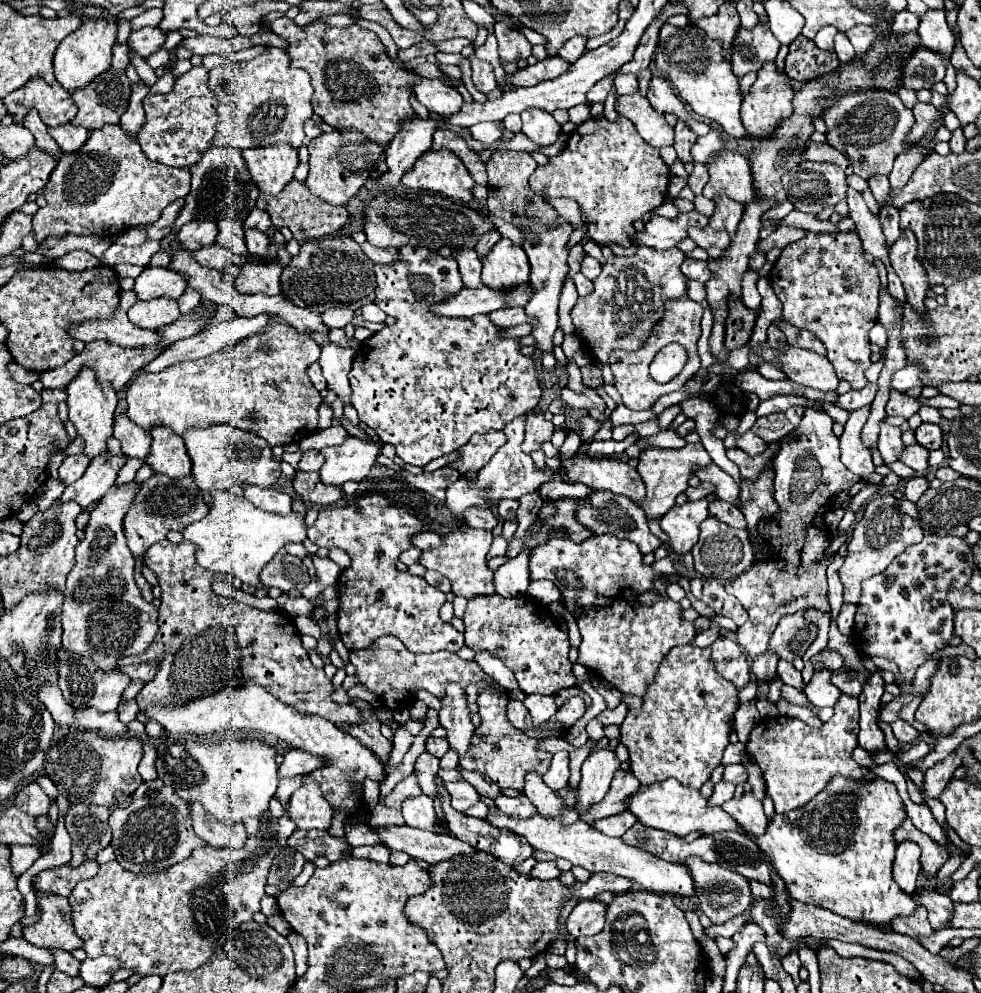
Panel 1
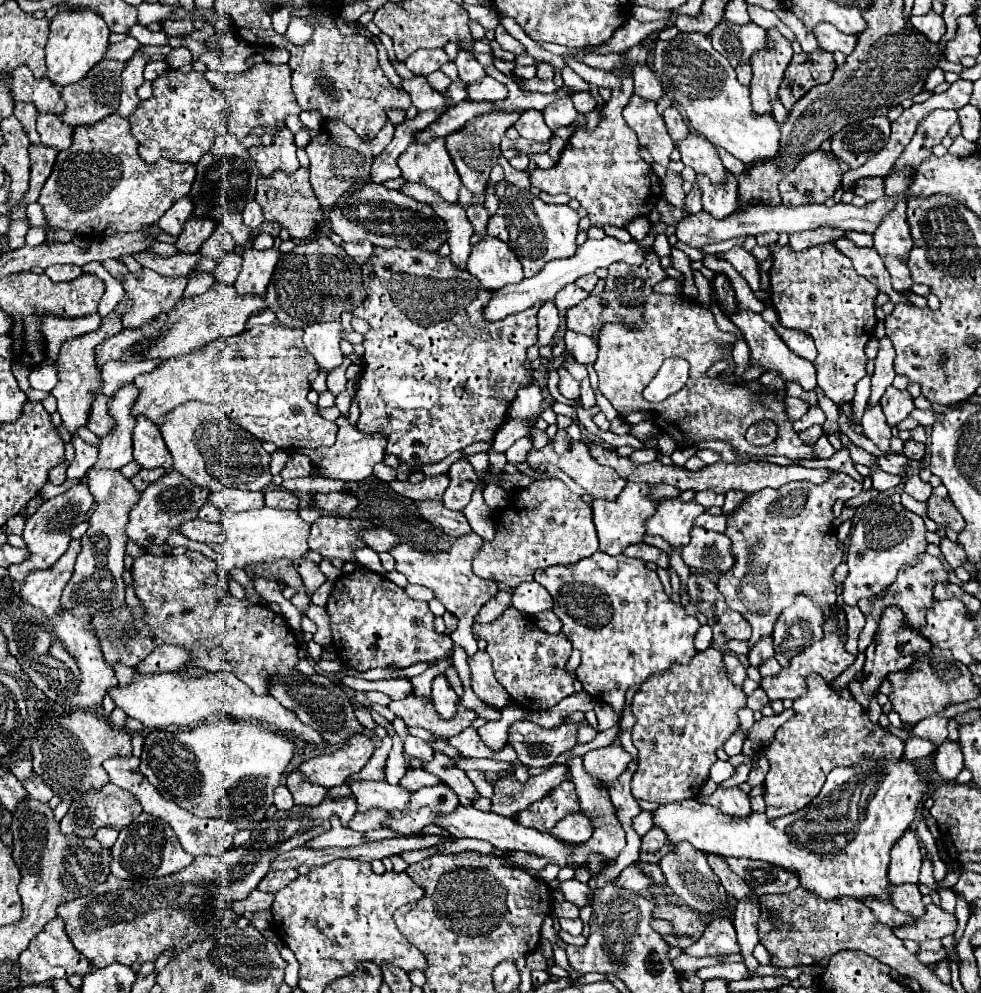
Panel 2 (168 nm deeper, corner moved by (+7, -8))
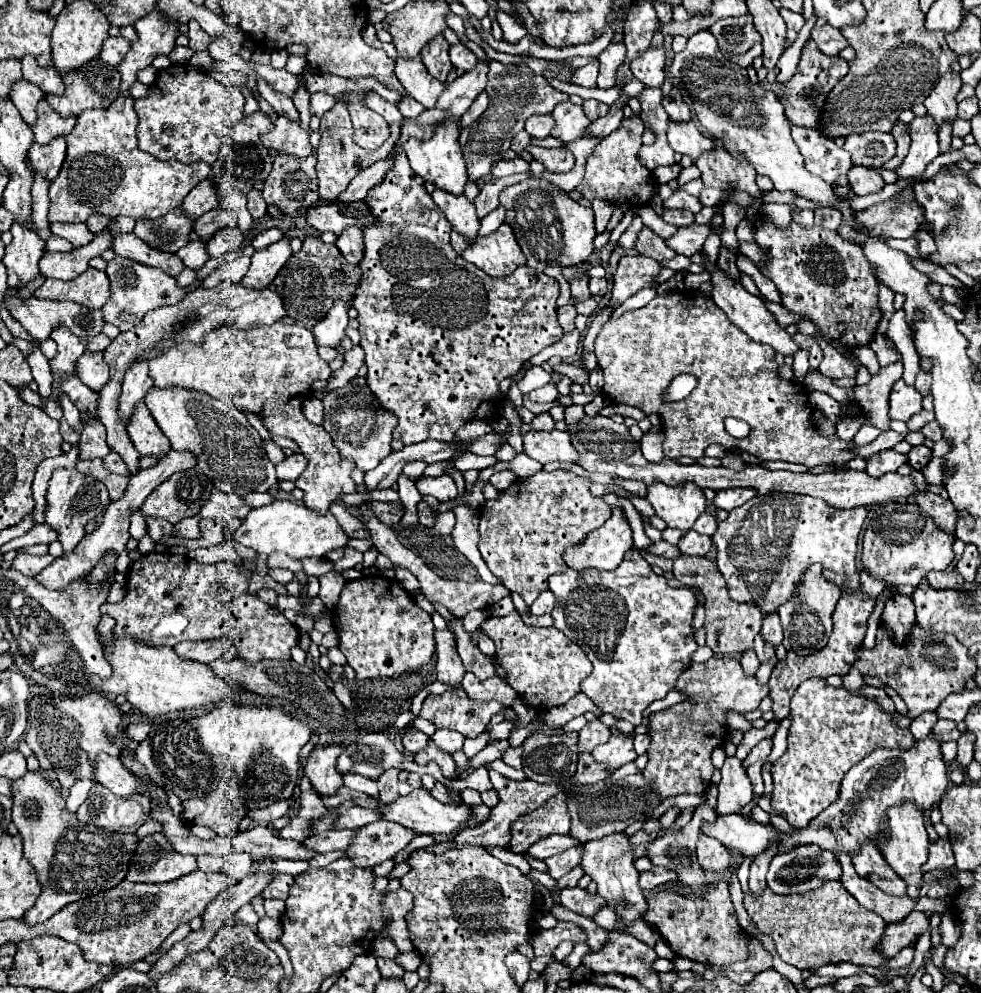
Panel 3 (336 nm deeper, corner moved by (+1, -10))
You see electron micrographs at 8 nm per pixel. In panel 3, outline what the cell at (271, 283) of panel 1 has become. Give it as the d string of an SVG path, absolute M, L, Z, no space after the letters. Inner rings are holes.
M282 238L280 242L258 250L252 254L252 262L248 268L248 274L242 278L242 286L252 290L264 290L272 284L278 270L286 264L286 260L292 256L288 238Z

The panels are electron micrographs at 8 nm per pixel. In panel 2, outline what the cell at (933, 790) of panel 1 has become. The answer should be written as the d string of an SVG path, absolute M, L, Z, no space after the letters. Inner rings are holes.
M944 740L938 746L934 764L936 764L936 770L938 770L940 776L944 776L946 780L954 780L960 774L960 770L964 768L962 754L960 754L960 744L954 742L954 740Z

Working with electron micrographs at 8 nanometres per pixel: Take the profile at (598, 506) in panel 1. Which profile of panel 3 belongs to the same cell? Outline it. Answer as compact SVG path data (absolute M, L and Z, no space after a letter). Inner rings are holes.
M666 540L650 544L644 550L650 552L650 554L656 554L656 556L664 556L664 558L678 558L680 556L680 550L676 546L672 546L672 544L668 544Z

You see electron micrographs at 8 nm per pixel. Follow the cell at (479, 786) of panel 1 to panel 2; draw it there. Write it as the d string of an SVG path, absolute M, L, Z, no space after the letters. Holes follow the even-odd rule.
M434 750L434 758L430 762L422 762L422 768L434 776L438 776L444 784L452 786L452 790L458 794L458 796L466 796L470 800L474 800L478 794L476 794L476 788L474 784L470 782L470 778L466 776L464 770L460 770L456 766L454 760L450 760L446 754L442 752L436 752Z

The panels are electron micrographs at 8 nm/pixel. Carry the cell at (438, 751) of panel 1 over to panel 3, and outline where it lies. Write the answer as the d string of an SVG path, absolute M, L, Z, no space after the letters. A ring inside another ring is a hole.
M410 728L410 730L408 730L408 736L404 736L402 742L404 742L404 748L406 748L408 752L416 754L416 752L420 752L422 748L426 748L428 736L422 734L422 732L418 732L418 730L414 730L414 728Z

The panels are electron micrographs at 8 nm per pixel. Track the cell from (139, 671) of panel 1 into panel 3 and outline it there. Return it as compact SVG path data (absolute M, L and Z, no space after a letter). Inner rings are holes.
M218 638L208 642L180 642L174 646L174 652L184 660L196 660L202 664L210 664L220 658L232 646L230 638Z

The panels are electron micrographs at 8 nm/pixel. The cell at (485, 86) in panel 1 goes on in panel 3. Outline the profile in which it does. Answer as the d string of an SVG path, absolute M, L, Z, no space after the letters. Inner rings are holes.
M454 44L450 46L450 60L454 64L454 68L462 68L466 72L470 72L470 68L474 68L474 64L478 64L478 58L474 52L470 52L464 44Z

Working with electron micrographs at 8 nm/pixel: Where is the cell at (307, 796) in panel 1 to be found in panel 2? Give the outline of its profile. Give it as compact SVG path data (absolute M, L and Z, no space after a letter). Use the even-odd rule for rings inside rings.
M294 768L288 774L286 786L292 792L294 802L298 806L318 806L326 798L326 794L328 794L328 788L326 786L320 786L320 784L310 782L298 768Z

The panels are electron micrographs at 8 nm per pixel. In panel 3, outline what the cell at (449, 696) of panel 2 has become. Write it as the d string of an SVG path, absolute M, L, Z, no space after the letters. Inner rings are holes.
M436 630L436 674L442 684L448 684L452 690L460 688L462 676L464 676L464 666L460 656L456 654L454 646L454 636L448 630Z

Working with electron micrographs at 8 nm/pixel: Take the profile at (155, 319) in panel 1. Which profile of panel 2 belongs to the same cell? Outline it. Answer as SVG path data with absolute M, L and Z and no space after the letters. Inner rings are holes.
M142 268L138 274L128 272L122 276L124 298L132 300L130 310L122 314L122 326L138 328L160 312L172 310L172 306L182 298L186 282L188 280L184 276L160 276L148 268Z

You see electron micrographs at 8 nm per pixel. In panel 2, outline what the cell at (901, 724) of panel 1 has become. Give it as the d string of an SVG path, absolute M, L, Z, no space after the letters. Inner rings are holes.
M908 738L906 740L906 748L904 748L904 758L908 760L918 760L918 758L926 758L930 754L936 752L936 744L932 740L926 738Z

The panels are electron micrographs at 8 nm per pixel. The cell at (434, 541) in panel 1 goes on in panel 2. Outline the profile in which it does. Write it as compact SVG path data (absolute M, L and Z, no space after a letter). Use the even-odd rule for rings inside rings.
M370 528L370 530L362 532L362 540L374 552L388 552L392 546L398 544L398 538L394 534L390 534L390 532L382 530L382 528Z

